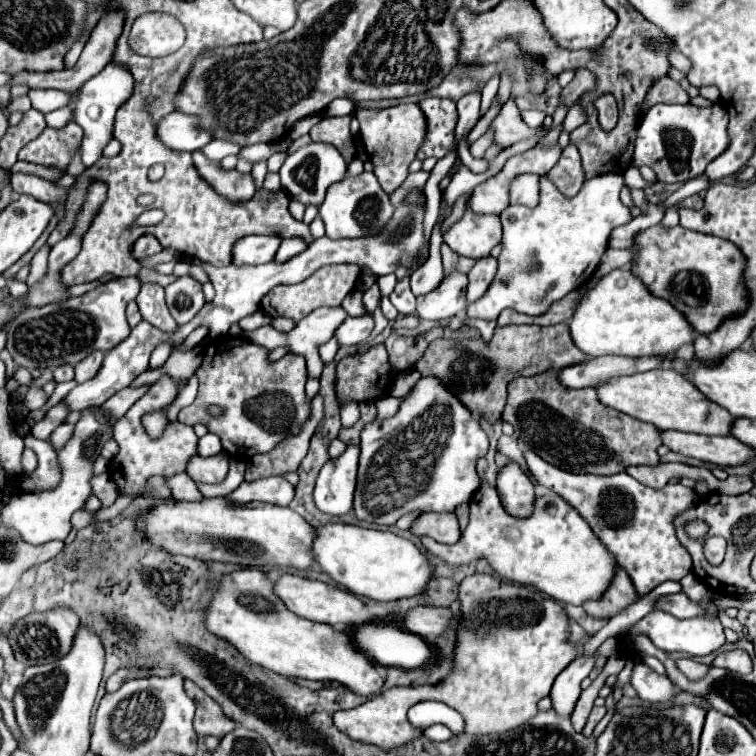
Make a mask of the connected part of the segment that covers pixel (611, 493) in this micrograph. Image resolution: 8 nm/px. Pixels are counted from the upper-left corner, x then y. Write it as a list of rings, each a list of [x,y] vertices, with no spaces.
[[[531,450],[525,452],[525,460],[531,476],[539,484],[565,498],[589,522],[599,540],[613,552],[619,566],[627,570],[639,596],[649,594],[665,580],[681,580],[691,572],[691,556],[679,544],[673,528],[673,518],[695,506],[697,496],[691,488],[685,488],[683,484],[667,484],[661,490],[653,490],[639,484],[627,472],[619,472],[615,476],[571,474],[547,464]]]

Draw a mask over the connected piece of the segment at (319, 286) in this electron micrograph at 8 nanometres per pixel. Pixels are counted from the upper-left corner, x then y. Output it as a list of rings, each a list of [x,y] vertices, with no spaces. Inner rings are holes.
[[[341,264],[341,266],[323,266],[321,270],[317,270],[317,274],[311,274],[301,284],[277,286],[277,288],[269,290],[269,294],[265,294],[265,298],[261,302],[261,308],[271,318],[285,316],[285,318],[293,318],[295,322],[299,322],[303,316],[307,316],[315,308],[321,308],[321,306],[341,306],[345,296],[349,292],[353,292],[359,276],[361,276],[361,268],[359,266],[345,266],[345,264]]]

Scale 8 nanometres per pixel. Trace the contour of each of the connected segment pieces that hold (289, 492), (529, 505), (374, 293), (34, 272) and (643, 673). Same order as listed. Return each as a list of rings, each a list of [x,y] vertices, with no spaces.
[[[271,476],[257,482],[243,482],[237,490],[233,490],[227,498],[233,504],[249,504],[253,500],[277,504],[277,506],[289,506],[289,502],[295,496],[295,488],[281,476]]]
[[[511,462],[497,476],[497,492],[505,510],[517,518],[525,518],[533,514],[533,484],[521,472],[521,468]]]
[[[373,284],[369,290],[365,290],[363,304],[365,304],[365,308],[367,308],[369,314],[379,306],[379,300],[381,300],[381,292],[379,292],[379,286],[377,284]]]
[[[45,244],[45,246],[39,248],[39,252],[33,256],[33,260],[31,260],[31,272],[29,272],[29,278],[27,278],[27,284],[29,284],[29,286],[35,286],[35,284],[45,276],[49,250],[51,250],[51,246]]]
[[[637,662],[637,666],[633,668],[631,686],[637,690],[639,698],[649,704],[667,704],[679,692],[667,676],[653,672],[641,662]]]

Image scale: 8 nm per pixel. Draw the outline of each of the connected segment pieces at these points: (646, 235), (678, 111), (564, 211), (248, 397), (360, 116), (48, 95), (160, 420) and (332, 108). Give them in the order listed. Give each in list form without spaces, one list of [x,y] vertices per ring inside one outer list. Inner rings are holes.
[[[659,224],[635,238],[639,248],[631,272],[637,274],[651,294],[671,302],[693,324],[697,334],[711,334],[725,320],[741,316],[749,304],[745,286],[745,254],[733,242],[675,226],[671,230]]]
[[[655,104],[639,122],[633,162],[639,168],[653,168],[659,182],[687,182],[701,176],[707,164],[729,148],[727,124],[729,114],[721,104],[713,104],[711,108],[697,108],[693,104]]]
[[[603,174],[593,180],[587,180],[577,196],[567,198],[545,176],[541,176],[541,198],[539,198],[537,208],[509,206],[503,210],[503,214],[501,214],[503,252],[499,254],[499,270],[497,270],[495,280],[489,286],[487,294],[467,308],[467,318],[469,320],[477,320],[477,318],[497,320],[499,312],[505,308],[513,308],[513,310],[529,314],[529,316],[541,316],[549,310],[549,306],[553,302],[561,300],[571,290],[575,290],[583,282],[587,282],[595,274],[597,264],[607,250],[611,230],[621,224],[627,224],[631,220],[629,208],[623,206],[619,200],[621,186],[623,186],[623,174]]]
[[[241,336],[213,338],[205,344],[203,352],[203,364],[197,370],[197,398],[191,406],[179,412],[179,422],[189,426],[197,422],[205,424],[209,432],[221,438],[227,456],[241,462],[247,462],[255,454],[267,454],[267,450],[273,450],[285,438],[301,432],[311,414],[311,400],[305,394],[305,358],[287,354],[277,362],[269,362],[265,348]],[[209,404],[221,406],[223,416],[209,416]]]
[[[399,104],[383,110],[365,110],[357,108],[355,116],[359,120],[359,134],[367,156],[373,162],[373,172],[381,184],[381,188],[391,194],[409,174],[409,164],[415,160],[421,142],[425,140],[425,114],[417,104]]]
[[[30,89],[32,107],[39,112],[51,112],[69,104],[71,94],[56,89]]]
[[[167,408],[157,410],[153,414],[145,414],[145,418],[143,418],[143,426],[145,426],[145,432],[149,434],[149,438],[159,438],[165,432],[167,424],[169,424]]]
[[[337,98],[337,100],[333,100],[333,102],[327,106],[325,114],[327,114],[327,116],[345,116],[345,114],[353,114],[353,110],[355,110],[355,106],[353,106],[351,100],[347,100],[347,98]]]

